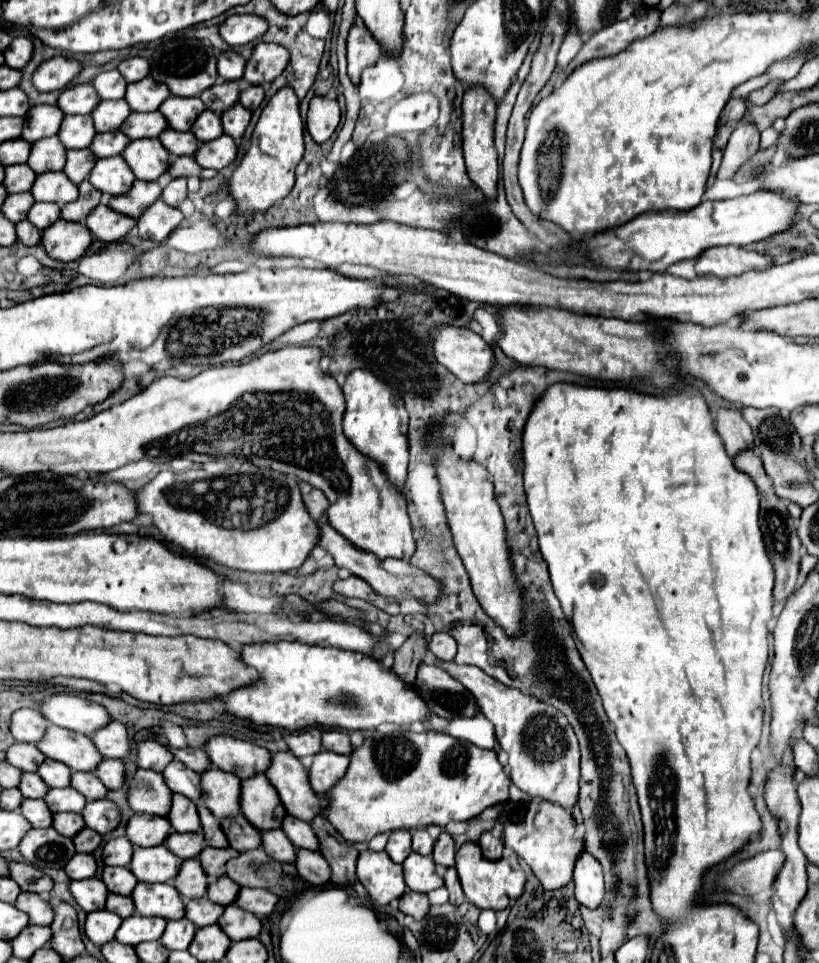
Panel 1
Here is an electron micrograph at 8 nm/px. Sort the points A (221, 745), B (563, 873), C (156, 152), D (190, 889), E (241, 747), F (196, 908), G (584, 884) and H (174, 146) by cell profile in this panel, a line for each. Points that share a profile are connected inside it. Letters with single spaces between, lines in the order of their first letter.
A E
B
C
D
F
G
H

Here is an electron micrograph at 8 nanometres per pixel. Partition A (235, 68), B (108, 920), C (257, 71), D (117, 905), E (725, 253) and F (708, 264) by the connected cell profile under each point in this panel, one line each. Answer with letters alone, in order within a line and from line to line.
A
B
C
D
E F

